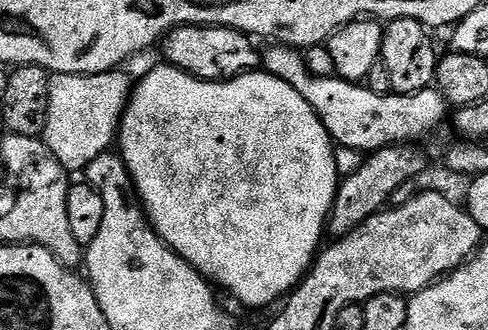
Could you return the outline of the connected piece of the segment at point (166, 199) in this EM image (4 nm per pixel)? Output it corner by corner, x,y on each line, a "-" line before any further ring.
159,66
141,83
139,80
133,86
118,132
118,154
132,175
132,186
143,206
144,214
148,216
148,222
152,224
162,242
187,263
192,264
195,271
204,276
209,284
217,288
225,287
238,302
245,303
248,307
268,307
276,302
279,304
304,282
304,276
311,271
312,264
325,242
328,216
332,214
336,191
342,182
335,163
336,147
327,129
322,125
318,113
314,113
314,109
306,101
306,97
298,93
298,89
278,77
269,75
267,70
246,71
232,79
218,80
199,79
186,74
185,71
179,71
176,67

